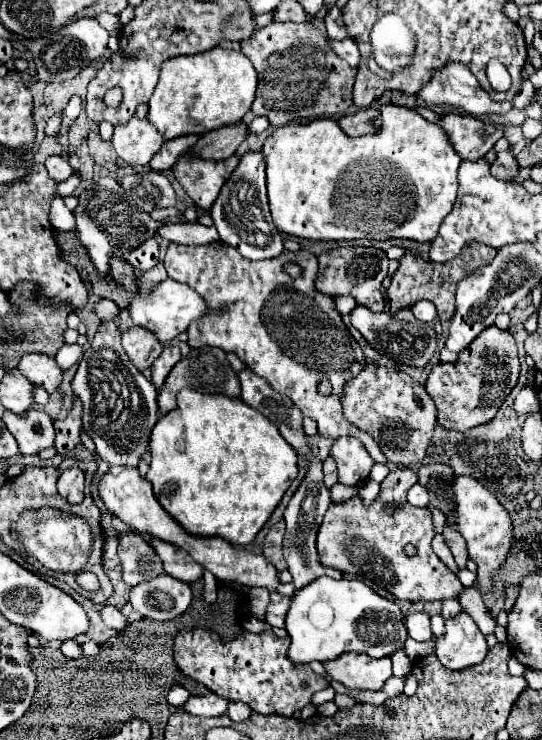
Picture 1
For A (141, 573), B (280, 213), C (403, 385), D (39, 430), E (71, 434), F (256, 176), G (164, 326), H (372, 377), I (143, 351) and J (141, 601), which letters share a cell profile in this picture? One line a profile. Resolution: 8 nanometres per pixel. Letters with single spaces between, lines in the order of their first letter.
A
B
C H
D
E
F
G
I
J

